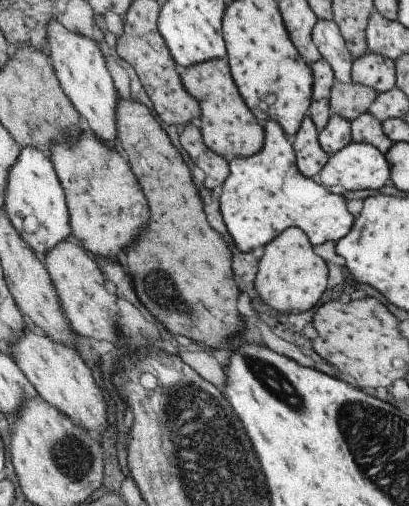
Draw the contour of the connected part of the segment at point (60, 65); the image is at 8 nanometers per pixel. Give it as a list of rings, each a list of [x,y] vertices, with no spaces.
[[[50,20],[46,27],[49,57],[51,65],[54,68],[55,74],[59,79],[60,85],[63,87],[64,93],[69,97],[77,112],[82,116],[86,128],[91,130],[96,137],[104,145],[109,148],[115,146],[115,138],[117,138],[118,130],[115,126],[116,108],[120,99],[111,74],[105,65],[105,56],[102,53],[100,46],[89,37],[71,32],[67,27],[62,25],[59,20]]]

